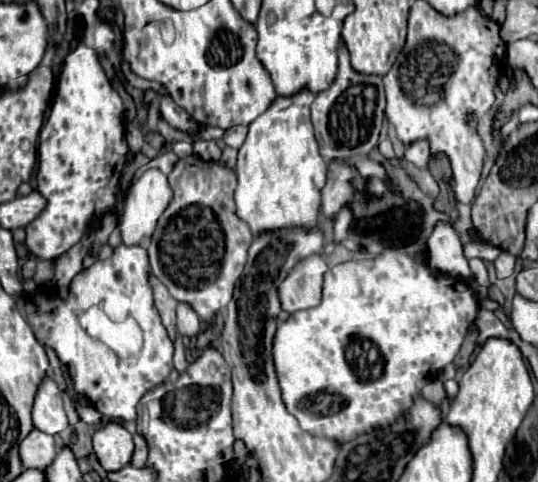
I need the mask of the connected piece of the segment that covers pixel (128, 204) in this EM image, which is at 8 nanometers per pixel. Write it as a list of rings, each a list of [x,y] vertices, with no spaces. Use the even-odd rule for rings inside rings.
[[[152,168],[152,170],[146,170],[138,182],[130,188],[126,200],[124,200],[124,210],[122,210],[122,218],[118,222],[118,228],[120,228],[120,234],[122,234],[122,242],[126,246],[138,246],[142,244],[144,240],[148,240],[154,230],[156,230],[156,222],[158,218],[162,216],[162,212],[168,208],[168,204],[172,202],[172,190],[168,186],[168,180],[166,180],[166,174],[162,174],[160,170]]]

